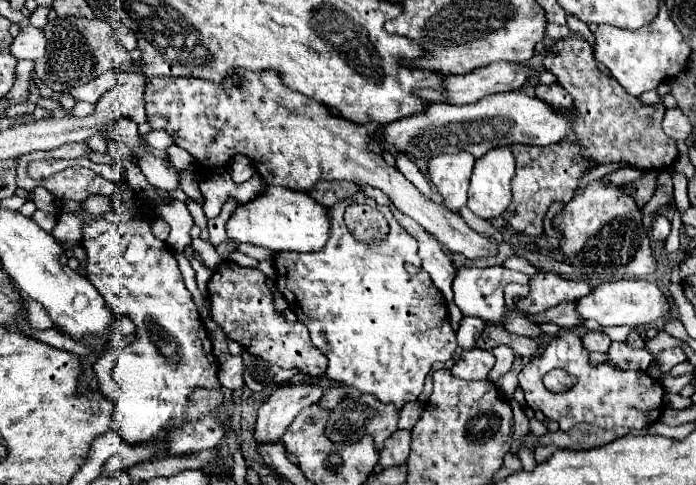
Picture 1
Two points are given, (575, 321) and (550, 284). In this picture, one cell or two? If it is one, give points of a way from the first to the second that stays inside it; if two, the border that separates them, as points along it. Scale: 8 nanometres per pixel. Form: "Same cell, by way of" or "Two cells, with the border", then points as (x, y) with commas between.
Two cells, with the border (541, 316), (543, 313), (546, 313), (550, 308), (558, 307), (561, 303), (577, 301)

